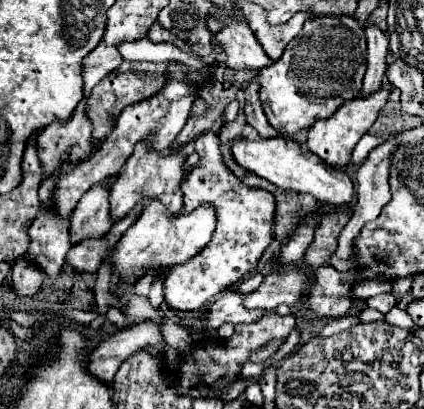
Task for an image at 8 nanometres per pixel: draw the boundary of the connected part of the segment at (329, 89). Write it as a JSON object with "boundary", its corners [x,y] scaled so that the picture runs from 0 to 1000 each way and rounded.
{"boundary":[[[745,39],[731,44],[708,83],[689,93],[660,147],[608,176],[613,249],[632,298],[665,328],[698,328],[712,313],[731,313],[750,293],[778,289],[816,244],[849,230],[854,191],[863,176],[863,88],[849,54],[830,39]]]}

